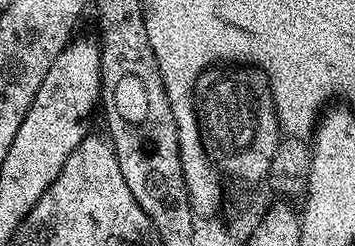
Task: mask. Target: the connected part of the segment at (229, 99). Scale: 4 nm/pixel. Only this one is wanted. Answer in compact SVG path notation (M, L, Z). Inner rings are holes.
M253 65L208 67L194 86L194 106L211 163L238 183L262 183L270 173L280 140L278 114L266 74Z

